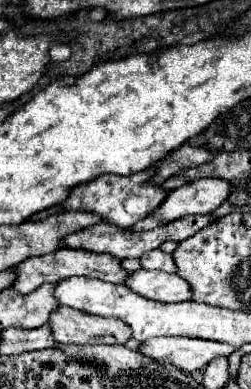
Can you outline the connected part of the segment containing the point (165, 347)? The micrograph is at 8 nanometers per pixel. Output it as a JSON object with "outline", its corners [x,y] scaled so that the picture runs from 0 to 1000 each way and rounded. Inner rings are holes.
{"outline":[[[622,866],[590,871],[550,892],[550,907],[614,923],[677,933],[725,954],[789,954],[813,949],[853,918],[916,913],[932,892],[892,882],[845,882],[773,866]]]}

